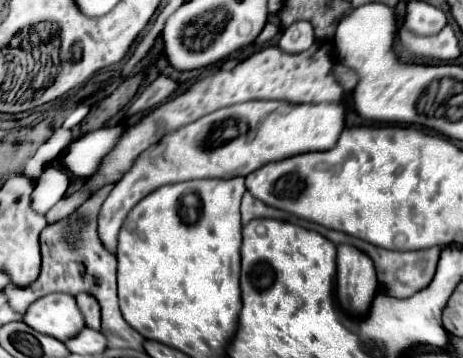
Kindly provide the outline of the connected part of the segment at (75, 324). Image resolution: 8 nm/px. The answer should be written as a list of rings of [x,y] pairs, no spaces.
[[[47,294],[35,300],[23,314],[23,322],[29,328],[61,342],[85,328],[75,298],[69,294]]]

